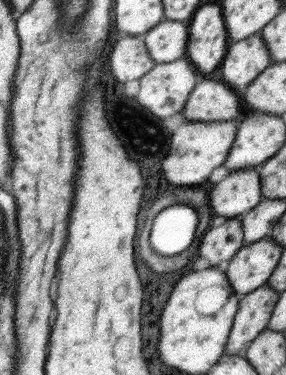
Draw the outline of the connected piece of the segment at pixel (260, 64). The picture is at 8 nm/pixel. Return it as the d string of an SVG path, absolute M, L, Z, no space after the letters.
M257 32L229 43L219 67L219 80L237 92L243 92L269 64L269 49Z

